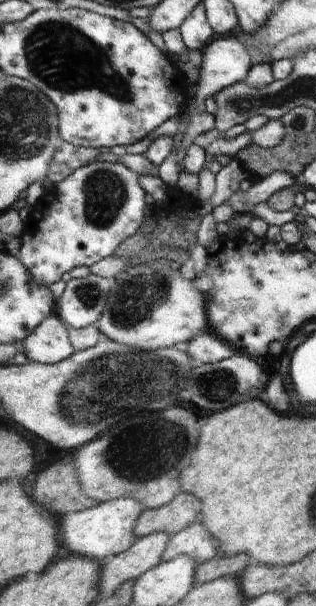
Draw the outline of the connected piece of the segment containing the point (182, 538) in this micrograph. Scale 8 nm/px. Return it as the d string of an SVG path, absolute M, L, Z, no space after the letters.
M199 521L188 525L176 534L172 534L171 537L167 550L164 551L163 561L185 554L201 563L215 558L218 554L218 541Z

